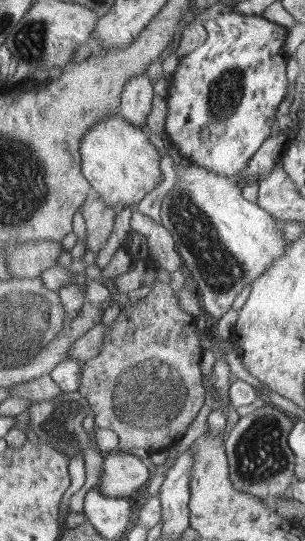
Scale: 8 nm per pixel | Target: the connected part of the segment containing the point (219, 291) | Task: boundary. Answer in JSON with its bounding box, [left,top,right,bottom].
[161,166,289,319]

